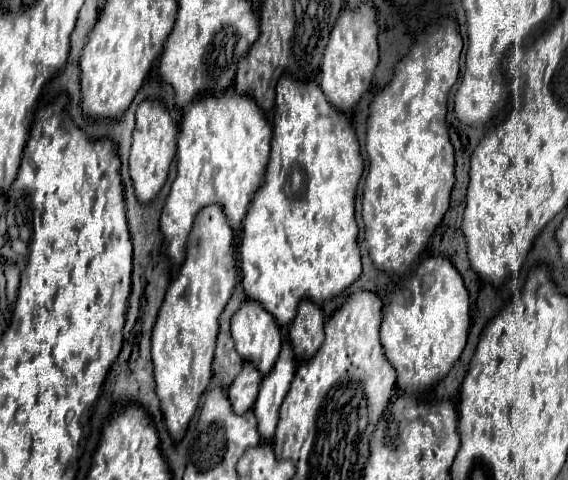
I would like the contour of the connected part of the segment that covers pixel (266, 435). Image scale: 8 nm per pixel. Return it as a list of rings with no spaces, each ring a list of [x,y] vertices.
[[[283,338],[279,358],[273,366],[273,370],[263,378],[261,390],[257,396],[257,402],[253,406],[253,412],[259,422],[259,434],[263,440],[273,440],[275,426],[279,420],[279,408],[289,392],[293,374],[295,374],[295,358],[293,358],[293,346],[289,346],[289,338]]]

